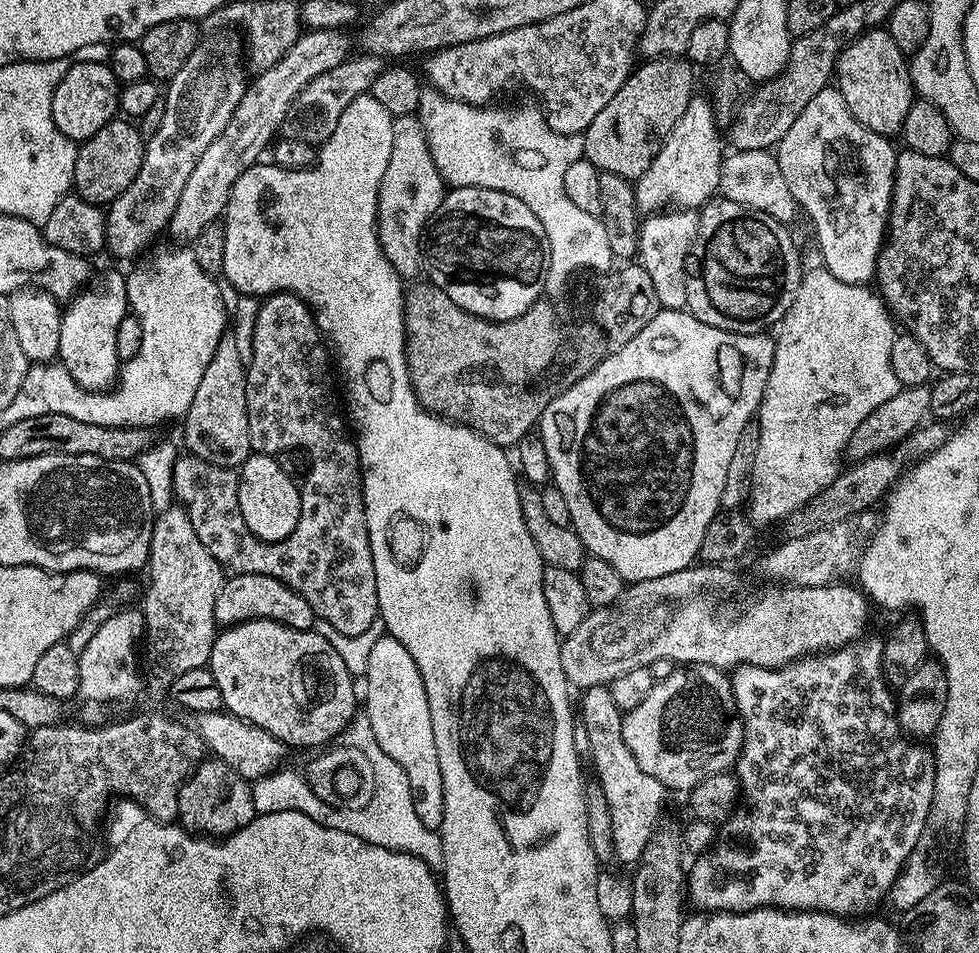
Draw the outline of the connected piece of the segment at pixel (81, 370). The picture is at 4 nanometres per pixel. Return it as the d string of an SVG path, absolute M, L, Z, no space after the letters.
M123 271L108 272L94 284L77 292L63 309L60 317L62 330L58 334L58 360L78 386L91 392L102 392L115 385L122 367L115 346L115 334L124 316L129 315L130 301L128 281Z

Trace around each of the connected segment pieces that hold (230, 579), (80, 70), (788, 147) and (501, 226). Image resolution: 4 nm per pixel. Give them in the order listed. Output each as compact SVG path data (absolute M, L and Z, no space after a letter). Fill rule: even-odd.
M265 574L228 576L218 594L218 602L214 602L214 618L220 626L241 624L244 620L273 620L288 628L305 630L311 629L317 621L314 610L301 594Z
M81 60L69 63L66 74L62 74L62 82L58 82L52 95L54 126L58 126L66 138L77 142L89 140L117 115L120 89L121 85L108 69L107 63Z
M829 86L810 98L806 110L798 114L794 126L786 130L786 138L782 138L774 149L778 166L782 166L782 178L786 178L790 194L794 194L797 209L803 215L805 212L812 223L812 232L824 259L821 260L823 267L834 274L834 278L842 278L842 282L868 286L877 275L876 263L888 230L896 177L897 149L892 148L892 144L889 137L874 134L874 130L862 126L858 118L850 114L850 106L846 106L846 98L842 98L839 88Z
M452 188L445 195L443 202L438 206L437 212L433 214L427 228L424 230L421 242L421 258L423 260L423 275L428 275L425 276L427 283L438 286L438 290L442 290L448 295L450 302L458 302L458 306L462 306L462 310L466 310L483 320L509 320L510 318L518 318L518 314L526 314L526 310L530 310L530 306L537 303L545 295L544 283L546 282L546 274L548 273L548 239L546 238L546 230L542 230L542 222L538 222L538 218L534 218L534 214L530 211L530 206L526 206L526 202L518 202L518 198L514 198L502 190L490 190L489 188Z

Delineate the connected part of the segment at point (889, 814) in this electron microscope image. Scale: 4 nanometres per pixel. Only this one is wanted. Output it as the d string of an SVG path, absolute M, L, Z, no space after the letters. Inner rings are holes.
M861 638L855 640L852 644L847 644L844 648L838 648L831 652L825 652L823 654L813 654L811 656L805 656L802 660L795 660L793 664L788 664L784 668L763 668L762 666L750 666L749 664L741 664L739 668L735 669L731 673L730 679L732 682L732 693L736 699L736 705L740 711L740 717L744 719L744 745L740 751L740 757L736 759L736 766L734 769L734 775L739 783L742 793L742 800L748 803L748 808L733 811L732 815L728 817L726 823L723 825L724 832L732 840L741 840L741 844L737 848L731 848L728 844L717 843L715 846L709 847L707 850L699 853L695 857L696 860L691 861L690 871L686 876L686 896L689 901L692 900L697 904L701 913L707 914L709 912L748 912L752 908L783 908L785 910L811 910L813 912L828 912L831 916L843 916L845 918L864 918L872 912L880 903L885 903L886 897L891 893L893 886L896 884L896 880L903 873L904 865L907 864L910 854L914 849L921 844L925 839L926 829L928 827L928 815L930 814L930 806L932 805L932 799L934 798L934 758L931 751L925 750L924 752L917 746L909 737L905 736L900 731L900 724L896 721L896 705L897 701L894 699L888 691L890 691L890 685L887 680L884 679L884 645L878 639L868 640L869 638Z

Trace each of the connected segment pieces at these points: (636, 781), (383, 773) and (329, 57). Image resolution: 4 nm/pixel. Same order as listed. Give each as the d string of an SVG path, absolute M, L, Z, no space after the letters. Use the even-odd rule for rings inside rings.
M608 685L583 689L584 696L578 700L578 716L586 726L588 752L592 764L596 767L595 779L599 781L609 803L610 818L613 819L615 859L628 866L635 865L646 846L661 827L660 815L664 812L666 789L658 778L650 778L642 766L630 754L626 738L622 738L622 713L614 703ZM660 824L660 825L659 825Z
M362 710L357 711L356 716L346 726L346 730L340 733L338 740L341 745L363 751L368 756L366 760L369 762L370 770L370 795L367 797L369 800L365 802L364 808L352 808L349 812L343 812L340 808L331 808L334 806L316 794L309 783L308 776L303 771L295 772L292 768L280 768L277 772L276 769L269 771L268 775L252 784L252 797L257 813L298 810L302 814L306 814L306 818L314 818L314 822L318 822L322 826L330 826L334 830L346 830L346 834L359 836L374 846L382 846L386 850L410 854L414 858L426 862L426 866L430 866L433 873L443 873L444 855L442 854L440 833L435 828L422 826L422 821L418 819L418 814L414 810L414 798L410 798L410 778L406 778L402 766L398 766L398 762L394 762L394 758L390 758L390 754L386 754L386 750L382 750L382 746L378 746L378 738L374 738L374 730L370 726L368 715Z
M314 28L301 31L300 36L265 72L256 72L251 77L248 88L242 94L242 102L234 106L234 114L230 114L230 122L226 122L226 130L206 146L202 158L198 158L198 166L194 166L190 178L186 178L186 187L182 190L182 198L178 198L178 206L172 215L166 232L172 235L173 241L181 245L191 245L207 224L217 223L222 206L227 205L230 194L234 190L234 182L247 168L261 159L260 156L269 151L270 145L277 139L280 127L285 127L288 112L298 94L318 74L326 74L326 70L334 70L343 60L349 59L353 51L348 41L349 33L334 28Z

